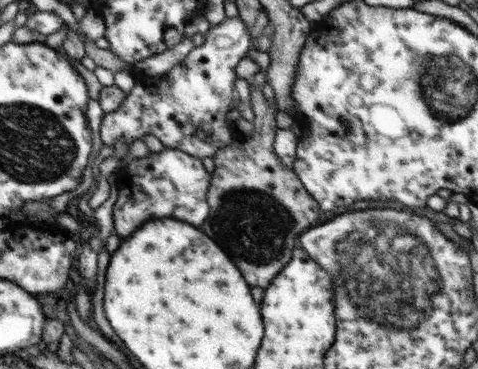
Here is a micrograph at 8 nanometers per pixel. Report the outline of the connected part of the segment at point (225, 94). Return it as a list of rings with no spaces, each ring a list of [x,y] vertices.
[[[239,16],[224,18],[220,25],[210,27],[205,36],[204,43],[194,46],[181,63],[164,75],[140,77],[140,83],[135,83],[120,107],[102,118],[100,130],[95,134],[96,145],[114,147],[116,141],[130,145],[153,135],[165,147],[176,148],[201,160],[213,158],[222,147],[230,145],[235,140],[235,127],[226,120],[226,115],[234,108],[235,69],[251,49],[252,40]]]

